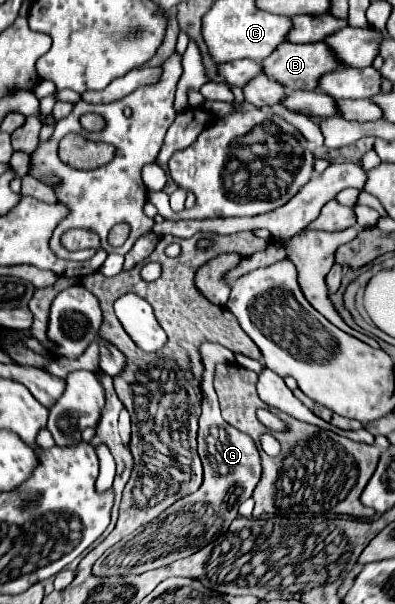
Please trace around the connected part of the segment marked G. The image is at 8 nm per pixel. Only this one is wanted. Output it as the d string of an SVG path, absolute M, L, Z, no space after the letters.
M203 343L199 351L205 363L205 379L201 383L203 413L199 417L197 451L205 469L205 481L199 491L175 501L153 523L143 525L143 545L149 545L149 541L215 541L221 533L229 529L231 521L237 517L239 505L251 497L255 485L261 479L261 457L253 439L223 421L213 389L215 365L234 363L235 353L215 343Z

